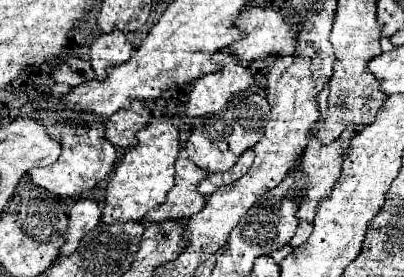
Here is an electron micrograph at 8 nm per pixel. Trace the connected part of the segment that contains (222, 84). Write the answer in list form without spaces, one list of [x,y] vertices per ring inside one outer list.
[[[217,52],[213,55],[212,62],[221,64],[221,68],[199,78],[199,82],[193,84],[193,90],[189,92],[185,104],[185,114],[189,118],[221,112],[235,92],[247,90],[255,84],[255,74],[249,72],[243,64],[235,62],[233,56]]]

